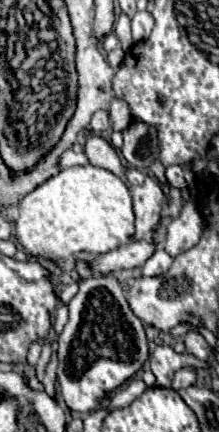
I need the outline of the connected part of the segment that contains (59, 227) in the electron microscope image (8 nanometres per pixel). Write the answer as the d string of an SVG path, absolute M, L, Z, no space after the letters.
M92 164L64 168L18 206L16 238L32 254L56 262L64 270L72 270L76 254L104 254L124 246L134 236L132 194L122 178Z

